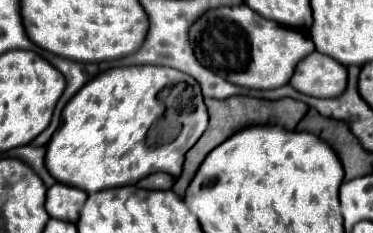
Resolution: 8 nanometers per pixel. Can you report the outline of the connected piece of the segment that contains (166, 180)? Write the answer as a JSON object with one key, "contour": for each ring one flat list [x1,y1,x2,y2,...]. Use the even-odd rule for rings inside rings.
{"contour":[[153,173,145,179,141,179,137,185,143,189,171,189,173,187,173,177,169,173]]}

